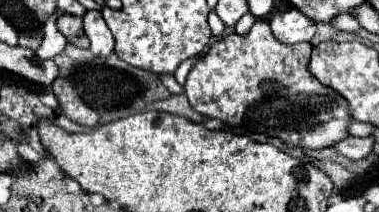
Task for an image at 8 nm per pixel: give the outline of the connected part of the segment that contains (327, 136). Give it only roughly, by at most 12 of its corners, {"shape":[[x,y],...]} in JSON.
{"shape":[[258,19],[192,67],[192,109],[288,147],[348,137],[310,43]]}

